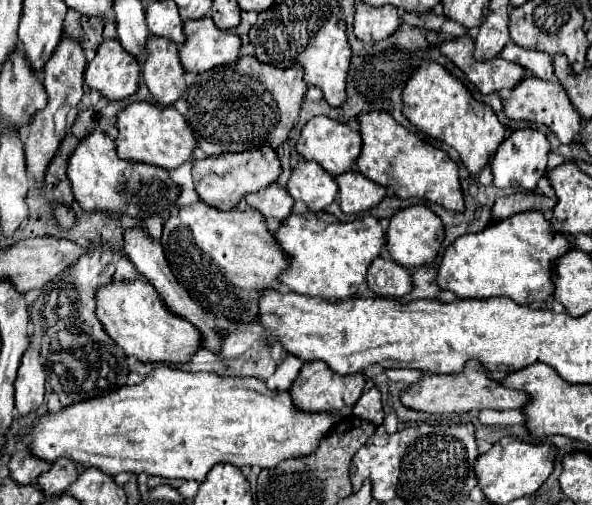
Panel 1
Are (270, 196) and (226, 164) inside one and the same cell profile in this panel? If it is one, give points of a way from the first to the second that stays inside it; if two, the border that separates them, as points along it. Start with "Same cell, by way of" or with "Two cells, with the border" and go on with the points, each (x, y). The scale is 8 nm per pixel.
Two cells, with the border (244, 205), (244, 198), (246, 198), (247, 195), (257, 193), (257, 191), (265, 189), (265, 187), (273, 186), (278, 182)

